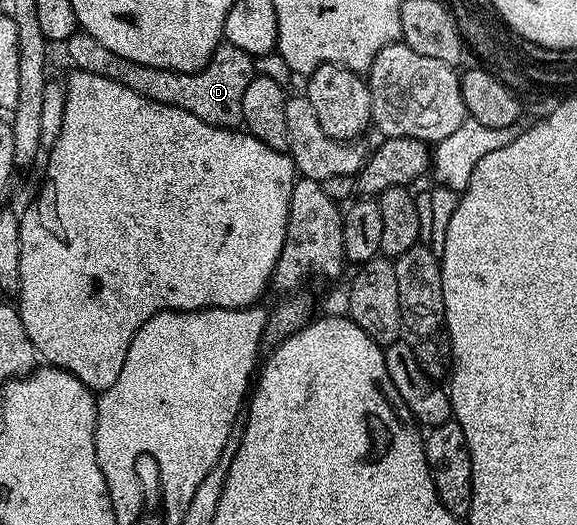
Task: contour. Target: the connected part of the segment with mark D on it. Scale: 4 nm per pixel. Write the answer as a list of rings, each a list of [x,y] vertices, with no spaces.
[[[81,29],[75,31],[71,39],[66,40],[64,50],[70,58],[71,68],[96,73],[96,77],[108,77],[108,81],[116,81],[116,85],[124,85],[124,89],[140,93],[140,97],[184,109],[192,117],[200,117],[200,121],[213,127],[238,129],[243,126],[244,89],[248,89],[256,72],[252,56],[236,45],[225,41],[219,43],[208,65],[198,71],[169,71],[128,61],[128,57],[112,53],[112,49],[100,45],[96,37]]]

